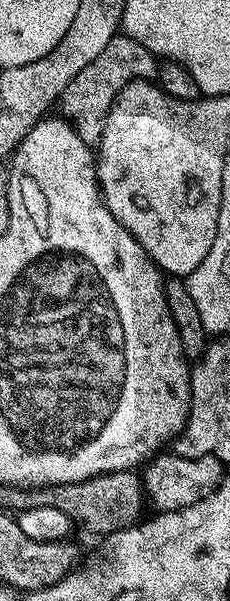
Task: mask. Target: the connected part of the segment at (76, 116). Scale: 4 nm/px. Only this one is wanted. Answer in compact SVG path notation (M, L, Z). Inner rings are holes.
M118 33L110 45L106 45L106 49L102 49L102 53L98 53L98 57L94 57L94 61L90 61L90 65L86 65L86 69L82 69L82 73L78 73L70 85L66 85L58 100L59 114L67 119L82 141L90 145L99 144L104 123L121 89L133 79L153 80L157 73L158 61L153 53L130 36Z

